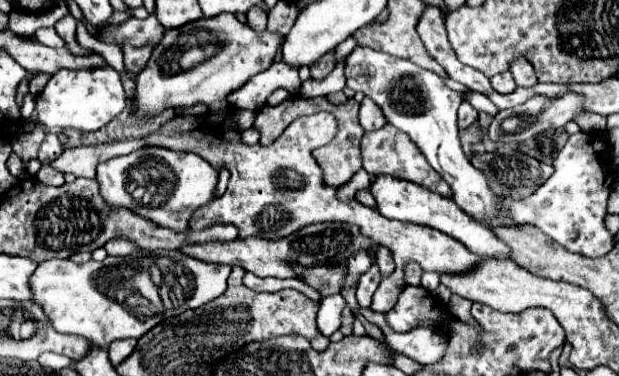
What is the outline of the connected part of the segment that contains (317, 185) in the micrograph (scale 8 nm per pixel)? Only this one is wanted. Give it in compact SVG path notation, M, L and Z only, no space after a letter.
M229 105L227 111L219 111L219 115L175 115L169 119L159 131L151 133L143 139L127 139L127 141L111 141L101 145L87 145L87 147L75 147L69 151L63 151L59 159L51 163L61 173L73 173L75 177L87 177L95 179L97 165L119 155L127 155L131 151L143 149L143 147L165 147L171 151L191 151L201 155L209 165L215 165L217 171L223 167L231 173L229 187L223 197L207 203L207 207L199 207L195 215L191 215L189 227L193 231L201 231L205 227L211 227L215 223L231 223L239 227L239 237L269 237L279 239L295 233L297 229L311 225L311 223L323 223L323 221L341 221L341 223L355 223L359 225L361 233L367 235L373 243L387 247L393 253L395 259L395 273L385 277L375 295L373 295L373 311L387 313L391 307L395 307L399 293L403 291L403 265L409 261L415 261L423 265L423 271L435 271L435 273L465 273L469 269L475 269L481 263L481 257L471 253L467 247L461 247L459 241L453 237L441 235L439 231L431 227L419 227L411 223L395 223L393 219L383 219L379 211L365 207L359 201L353 203L341 203L335 199L337 187L327 187L323 183L323 171L313 159L311 151L315 147L321 147L329 143L335 137L337 121L331 113L315 113L309 117L295 119L285 133L273 141L271 145L245 145L241 141L241 129L233 123L235 109Z

